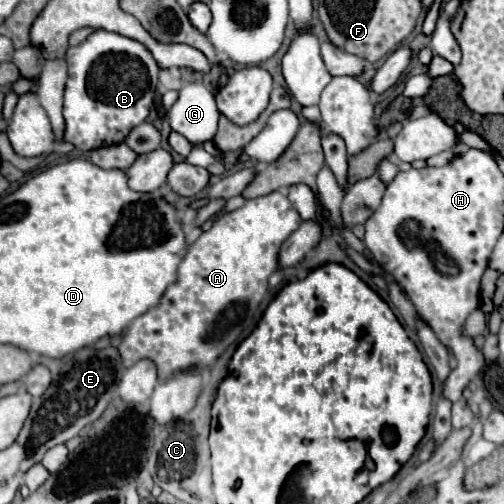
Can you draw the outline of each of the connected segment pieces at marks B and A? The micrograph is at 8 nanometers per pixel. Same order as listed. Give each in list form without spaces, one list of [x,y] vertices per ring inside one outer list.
[[[96,30],[82,44],[68,48],[66,64],[68,64],[68,82],[64,90],[64,120],[66,120],[64,140],[72,142],[78,150],[90,152],[100,146],[120,144],[124,142],[124,138],[132,128],[136,128],[148,118],[158,84],[158,64],[144,44],[126,38],[122,34]]]
[[[284,190],[246,200],[242,208],[218,218],[210,230],[202,232],[202,236],[188,246],[186,256],[178,266],[176,282],[166,288],[160,302],[128,326],[128,334],[118,346],[124,366],[132,366],[132,362],[138,362],[140,358],[152,358],[158,366],[160,380],[166,380],[176,370],[188,370],[190,366],[204,368],[216,360],[242,334],[242,330],[254,322],[260,300],[266,296],[268,276],[278,270],[278,248],[300,222],[302,218]]]

